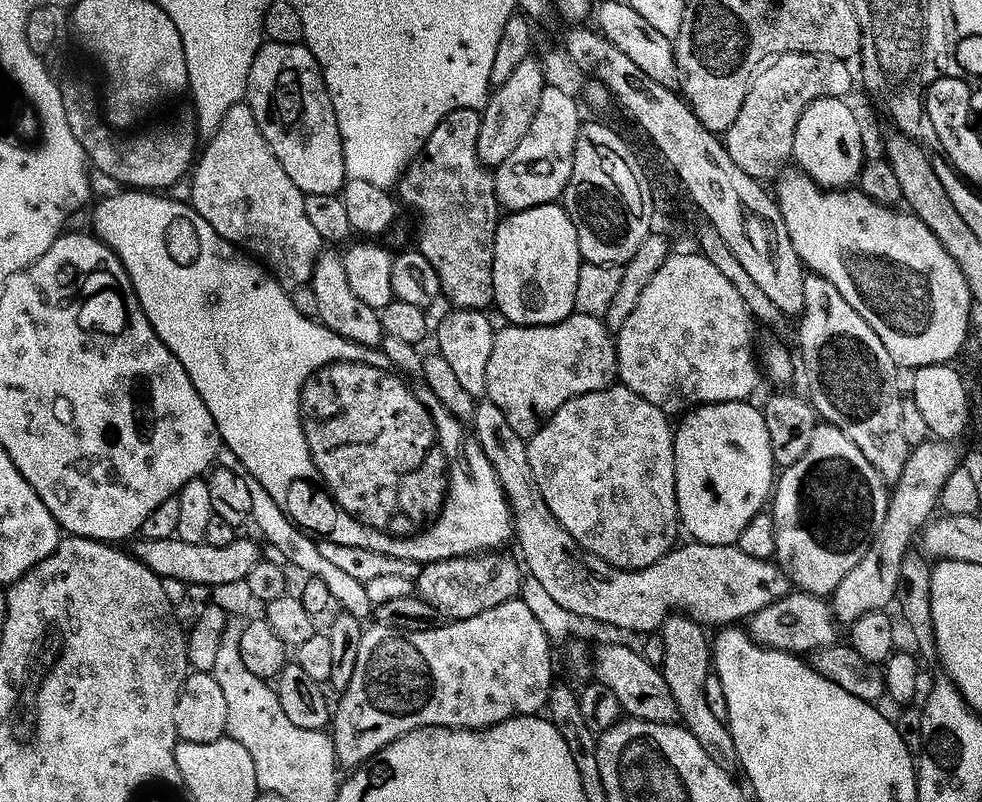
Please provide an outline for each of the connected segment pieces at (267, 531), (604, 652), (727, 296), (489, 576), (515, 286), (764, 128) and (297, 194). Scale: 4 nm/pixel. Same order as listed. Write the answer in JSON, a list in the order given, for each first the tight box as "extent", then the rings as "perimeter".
[{"extent":[244,475,374,622],"perimeter":[[[250,475],[244,476],[246,486],[250,489],[250,506],[252,507],[251,523],[256,524],[256,528],[265,537],[267,543],[278,546],[278,550],[282,550],[282,554],[286,554],[289,565],[294,569],[301,568],[304,574],[308,576],[317,576],[322,578],[322,582],[326,582],[326,586],[330,589],[333,601],[341,609],[351,612],[361,622],[367,621],[373,615],[374,605],[370,602],[369,595],[366,594],[366,586],[364,582],[354,578],[353,575],[346,574],[341,568],[334,566],[325,556],[321,555],[318,550],[317,541],[313,539],[309,533],[294,523],[292,519],[281,510],[278,502],[274,498],[270,498],[270,494],[266,494],[266,490],[262,490],[262,482],[258,482],[258,478]]]},{"extent":[590,644,677,724],"perimeter":[[[624,644],[598,645],[596,653],[590,656],[590,672],[595,680],[602,682],[602,686],[610,686],[610,690],[618,694],[620,711],[625,717],[659,724],[670,724],[677,719],[674,694],[670,694],[670,686],[666,686],[663,671],[634,649]]]},{"extent":[614,251,762,414],"perimeter":[[[673,251],[664,259],[650,282],[646,282],[646,290],[638,297],[638,306],[630,310],[630,318],[614,333],[619,383],[669,414],[684,414],[701,404],[747,401],[755,394],[760,376],[762,380],[758,348],[756,352],[756,340],[752,337],[752,313],[738,298],[738,290],[730,286],[730,278],[706,262],[699,251],[691,251]]]},{"extent":[414,552,522,620],"perimeter":[[[483,552],[432,560],[423,565],[419,576],[414,580],[415,591],[427,604],[434,606],[437,612],[449,619],[465,620],[476,617],[519,595],[520,572],[522,576],[519,561],[515,557],[512,559],[496,555],[500,554],[490,555]]]},{"extent":[492,203,582,324],"perimeter":[[[559,203],[539,204],[521,212],[505,215],[497,223],[492,263],[492,299],[508,324],[557,324],[573,315],[574,286],[578,286],[578,270],[582,261],[578,250],[578,230]]]},{"extent":[722,52,852,178],"perimeter":[[[787,52],[779,56],[770,66],[766,66],[756,77],[752,79],[750,90],[742,104],[742,110],[738,110],[738,118],[723,133],[722,139],[725,148],[728,149],[730,158],[739,164],[746,174],[757,178],[764,176],[775,177],[780,163],[786,161],[792,155],[792,143],[794,142],[794,130],[798,126],[798,118],[802,110],[810,102],[814,102],[823,96],[847,97],[852,88],[852,72],[849,65],[843,60],[836,60],[833,56],[815,56],[812,52]]]},{"extent":[190,103,322,290],"perimeter":[[[247,103],[230,106],[215,134],[207,137],[205,144],[208,145],[204,153],[202,148],[190,172],[190,203],[193,210],[206,218],[206,222],[214,226],[223,240],[230,241],[262,262],[263,267],[276,277],[283,288],[291,290],[305,287],[312,279],[312,271],[322,251],[322,241],[310,218],[306,218],[305,193],[294,186],[294,182],[290,182],[290,174],[282,170],[282,162],[267,144]]]}]

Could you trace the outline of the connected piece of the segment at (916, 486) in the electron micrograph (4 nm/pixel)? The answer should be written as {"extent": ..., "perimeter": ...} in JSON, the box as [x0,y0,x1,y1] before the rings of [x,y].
{"extent":[830,438,961,626],"perimeter":[[[929,438],[909,451],[906,466],[902,470],[899,479],[894,482],[894,487],[891,489],[888,498],[886,519],[882,522],[878,534],[874,534],[874,542],[870,542],[866,554],[862,554],[858,566],[854,566],[854,570],[850,570],[850,574],[846,574],[846,578],[842,578],[842,582],[838,582],[836,589],[830,593],[832,612],[841,625],[850,626],[858,618],[862,618],[862,614],[887,609],[889,607],[887,604],[889,603],[891,605],[893,601],[895,601],[896,587],[900,581],[900,567],[902,566],[905,556],[907,556],[910,551],[910,545],[908,545],[908,543],[910,543],[911,540],[913,543],[917,533],[923,529],[929,520],[933,519],[934,513],[937,511],[940,503],[940,492],[943,490],[943,487],[946,486],[950,474],[955,471],[961,463],[960,456],[956,453],[956,447],[957,445],[955,443]]]}

